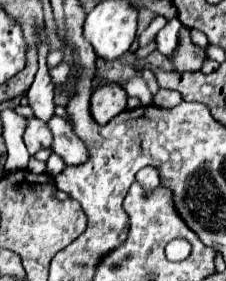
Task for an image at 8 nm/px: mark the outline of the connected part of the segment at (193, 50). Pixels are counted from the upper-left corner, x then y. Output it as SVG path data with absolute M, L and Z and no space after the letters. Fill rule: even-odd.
M184 27L182 33L180 33L180 47L176 51L176 57L172 59L176 71L180 71L180 69L200 69L204 59L206 59L206 49L192 45L190 29Z

